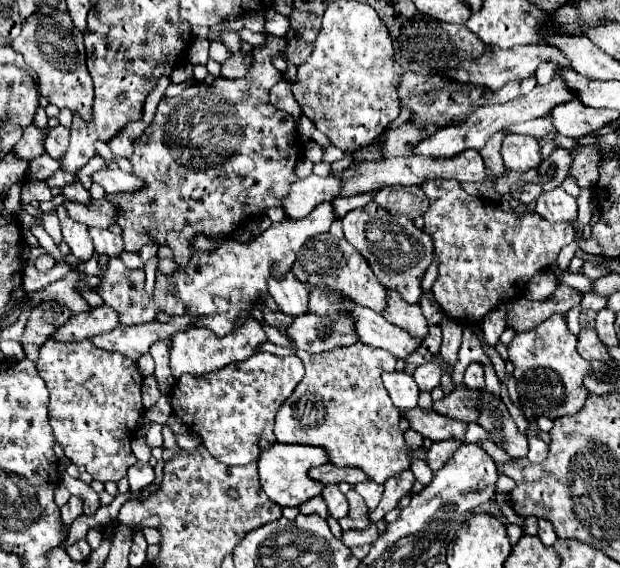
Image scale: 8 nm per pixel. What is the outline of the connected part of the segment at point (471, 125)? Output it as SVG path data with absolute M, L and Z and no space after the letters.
M556 74L552 78L552 82L548 82L546 86L536 86L528 96L518 96L516 100L512 102L506 102L506 104L494 104L494 106L482 106L480 110L476 110L474 114L470 114L470 118L464 122L464 124L454 124L454 126L448 126L448 128L442 128L438 130L434 136L430 136L428 140L420 142L416 146L416 154L418 156L436 156L436 158L452 158L456 154L460 154L462 150L466 148L474 148L474 150L482 150L486 140L506 128L506 126L512 126L516 122L526 122L526 120L532 120L532 118L540 118L544 114L548 114L554 106L558 104L564 104L568 100L572 100L574 94L572 90L568 90L568 86L564 86L564 80Z

